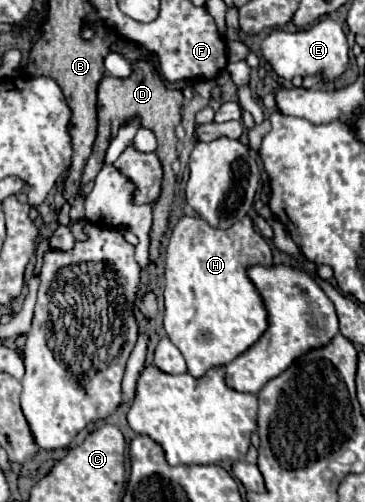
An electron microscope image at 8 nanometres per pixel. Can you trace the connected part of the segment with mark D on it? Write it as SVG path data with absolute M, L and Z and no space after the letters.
M135 62L135 70L129 78L113 78L113 76L103 76L101 84L99 84L99 102L97 102L97 118L99 118L99 130L97 130L97 140L93 144L93 152L87 160L87 166L83 170L81 176L81 186L79 186L79 194L85 198L95 182L95 176L99 174L99 170L103 168L103 160L105 160L105 152L109 142L117 136L117 130L133 120L135 116L139 116L141 126L151 130L157 136L157 150L155 154L161 160L163 166L163 184L161 184L161 196L157 198L157 202L153 204L153 226L151 226L151 234L149 234L149 256L151 256L151 264L157 264L159 260L159 246L161 246L161 238L169 226L169 210L171 210L171 202L175 196L175 172L171 168L171 164L177 160L177 136L175 136L175 126L181 122L181 108L183 108L183 94L181 90L169 90L165 88L159 72L149 64L149 62Z

